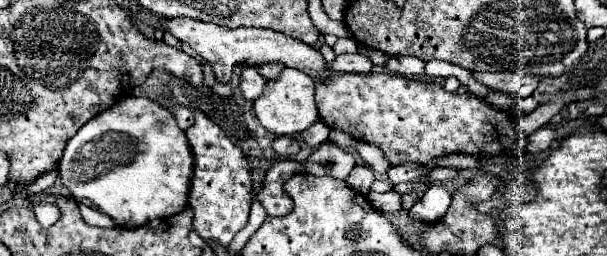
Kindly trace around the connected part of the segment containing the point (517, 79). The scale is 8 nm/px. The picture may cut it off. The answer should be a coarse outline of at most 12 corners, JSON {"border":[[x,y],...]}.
{"border":[[517,70],[475,72],[481,84],[515,100],[535,92],[543,76]]}

